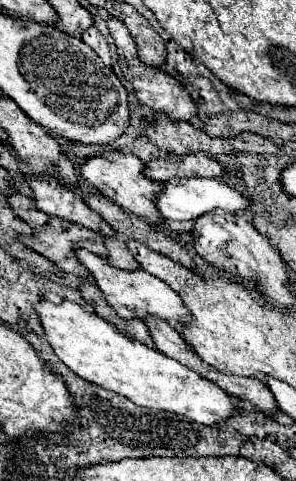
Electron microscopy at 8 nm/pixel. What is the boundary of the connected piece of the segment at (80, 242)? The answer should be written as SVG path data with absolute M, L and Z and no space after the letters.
M51 219L51 223L47 223L47 227L39 231L39 235L33 233L31 237L23 237L21 243L33 249L35 253L47 257L61 271L73 273L85 279L89 277L89 271L79 263L79 259L75 257L75 251L87 249L103 259L107 259L109 255L103 245L103 237L99 233L87 231L85 227L77 227L75 223L67 223L61 219Z

